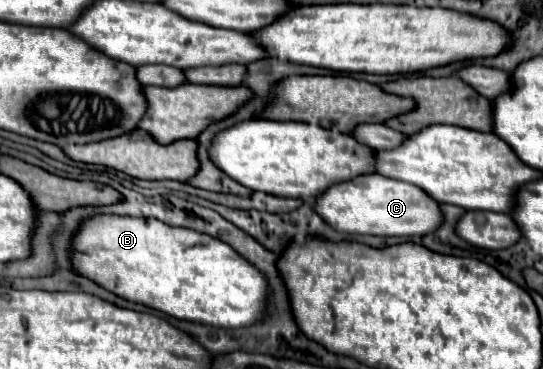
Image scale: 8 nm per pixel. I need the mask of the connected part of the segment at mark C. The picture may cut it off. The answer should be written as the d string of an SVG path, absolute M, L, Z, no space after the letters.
M362 174L354 180L338 182L314 200L314 212L334 230L346 234L372 236L422 236L436 230L442 222L438 202L426 196L420 188L384 178L380 174Z

